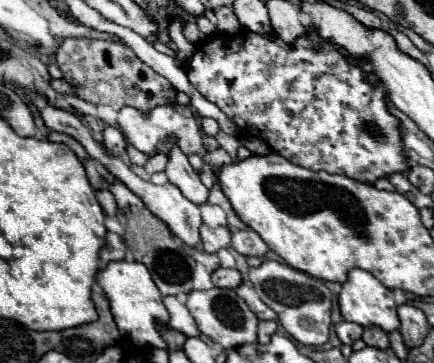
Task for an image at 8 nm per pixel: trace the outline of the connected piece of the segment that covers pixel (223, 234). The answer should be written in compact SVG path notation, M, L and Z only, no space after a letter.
M200 227L200 241L202 241L202 249L206 253L216 253L218 249L224 249L230 245L230 231L228 227Z

